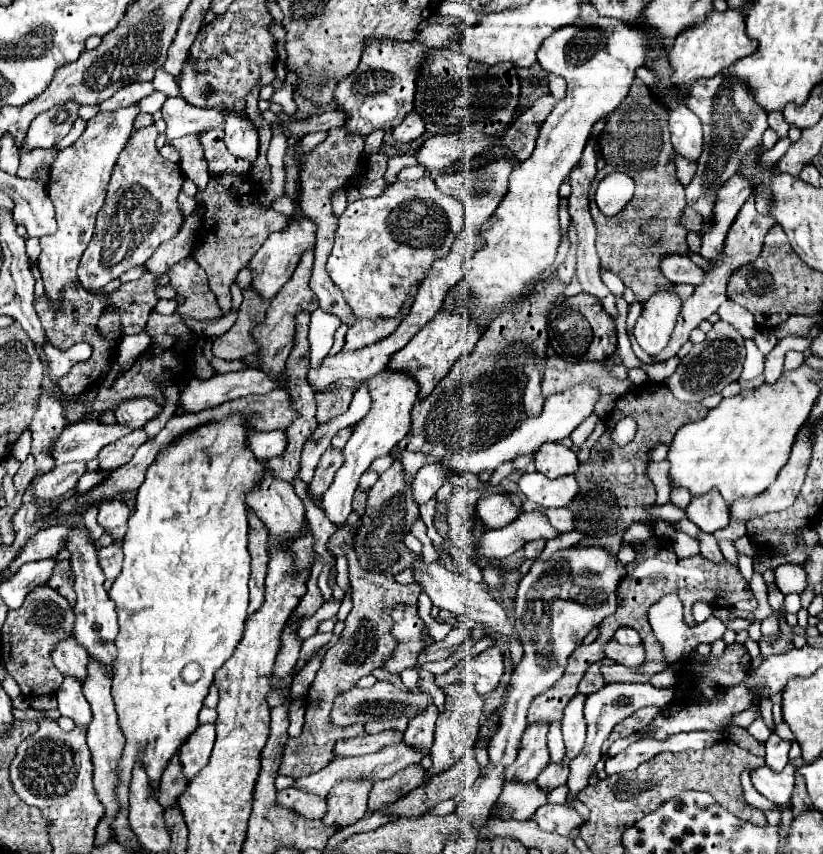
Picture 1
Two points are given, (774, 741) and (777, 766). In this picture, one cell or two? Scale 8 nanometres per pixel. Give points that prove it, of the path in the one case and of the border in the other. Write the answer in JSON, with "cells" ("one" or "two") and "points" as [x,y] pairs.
{"cells":"one","points":[[771,749]]}

